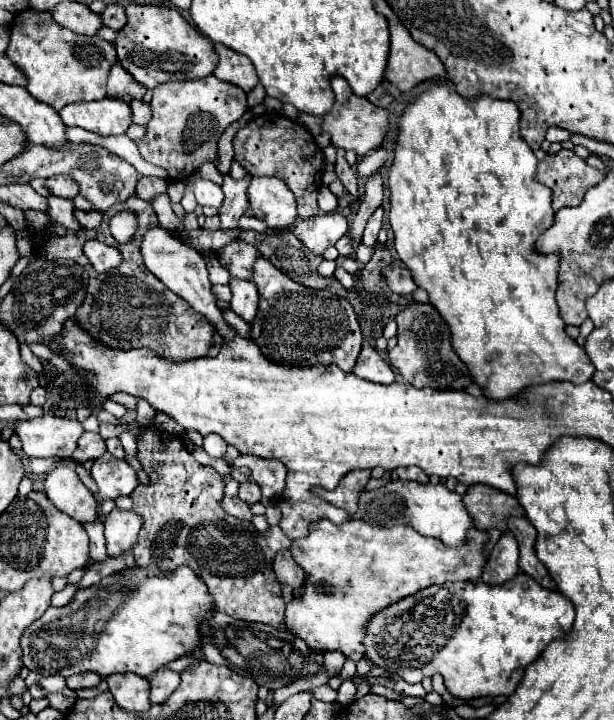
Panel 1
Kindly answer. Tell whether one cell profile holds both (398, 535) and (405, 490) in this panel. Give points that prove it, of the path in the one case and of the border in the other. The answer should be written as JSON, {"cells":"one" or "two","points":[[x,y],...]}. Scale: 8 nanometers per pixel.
{"cells":"two","points":[[361,520],[366,522],[366,524],[381,527],[409,526],[416,530],[416,532],[422,533],[422,536],[437,538],[438,540]]}

